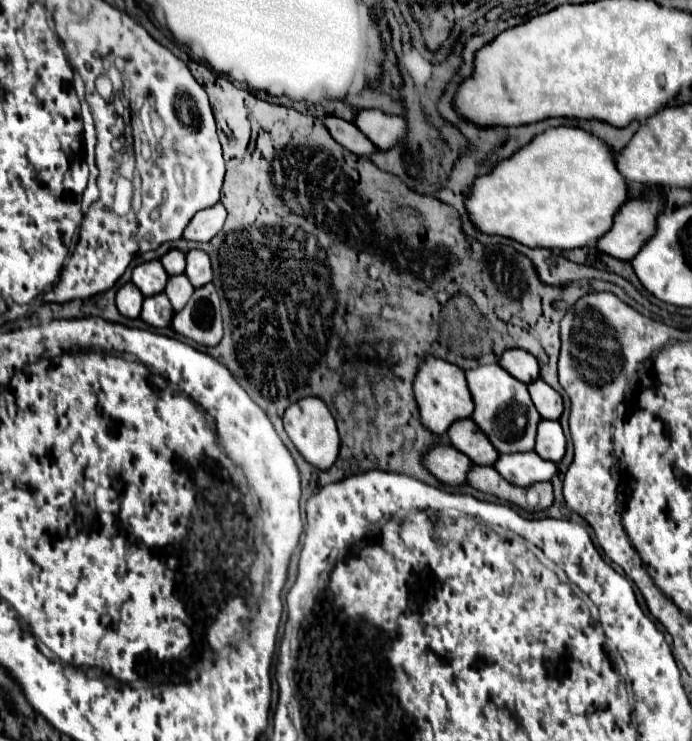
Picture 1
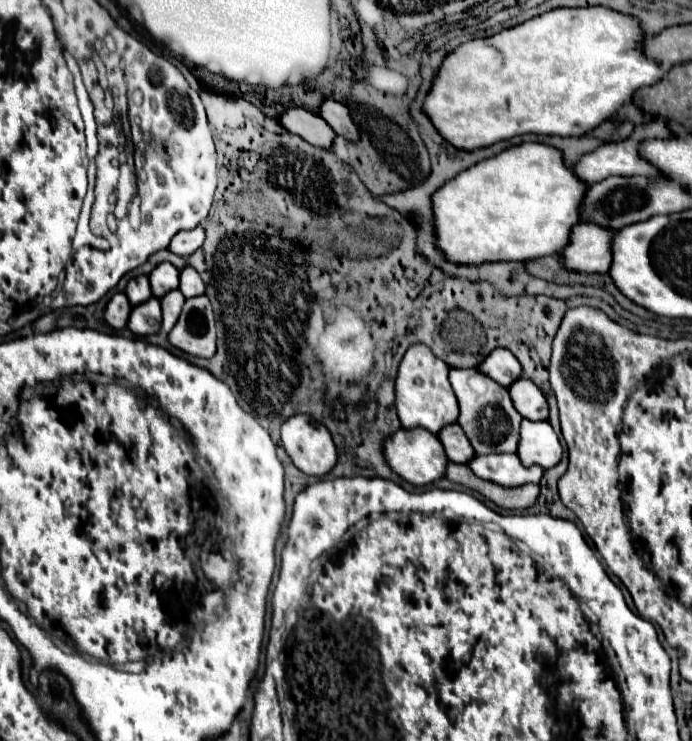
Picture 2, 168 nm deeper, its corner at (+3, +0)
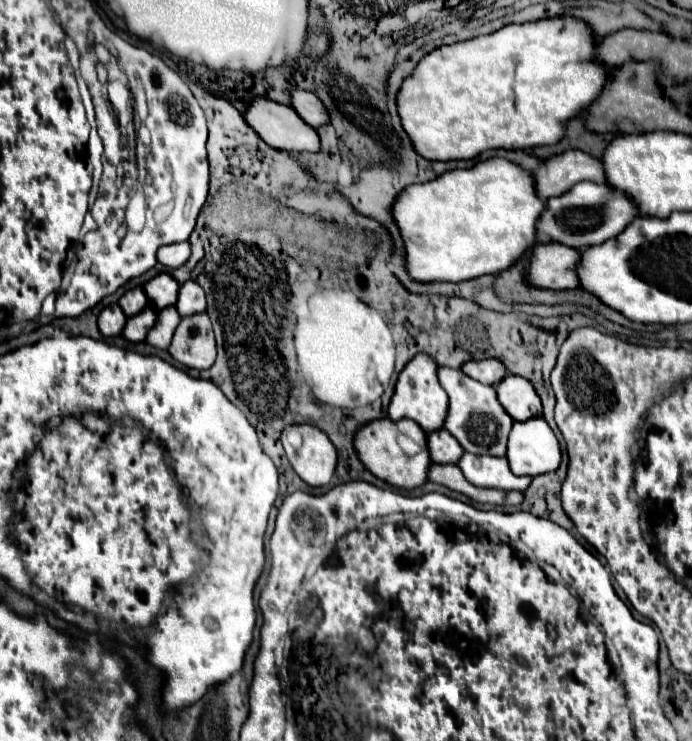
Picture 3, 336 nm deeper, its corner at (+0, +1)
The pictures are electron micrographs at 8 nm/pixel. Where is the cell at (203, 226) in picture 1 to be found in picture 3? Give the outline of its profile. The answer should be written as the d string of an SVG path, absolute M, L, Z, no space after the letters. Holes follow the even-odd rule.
M176 242L176 244L168 244L168 246L162 246L158 250L158 262L162 262L164 266L168 268L178 268L182 266L192 254L192 248L190 248L190 242Z

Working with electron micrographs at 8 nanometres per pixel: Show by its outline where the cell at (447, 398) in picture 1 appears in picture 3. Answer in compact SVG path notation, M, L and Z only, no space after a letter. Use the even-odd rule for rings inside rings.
M418 352L398 376L394 396L388 408L388 418L392 420L410 418L418 422L424 432L440 430L444 426L444 416L448 416L448 394L444 392L444 388L440 388L440 382L436 380L436 370L438 370L436 360L426 352Z

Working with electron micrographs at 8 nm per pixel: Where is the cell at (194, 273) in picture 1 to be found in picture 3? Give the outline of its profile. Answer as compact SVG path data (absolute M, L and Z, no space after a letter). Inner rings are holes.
M188 280L180 286L178 292L178 302L176 308L180 312L180 316L190 316L190 314L198 314L206 310L206 296L204 290L200 288L200 284Z

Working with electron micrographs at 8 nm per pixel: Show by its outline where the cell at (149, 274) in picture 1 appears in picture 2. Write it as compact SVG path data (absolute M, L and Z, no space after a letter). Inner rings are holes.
M141 275L141 277L135 277L135 279L131 279L131 281L127 283L127 287L125 287L125 295L127 295L127 299L129 299L131 307L135 307L135 305L141 305L141 303L145 303L147 299L151 299L149 279L147 279L145 275Z

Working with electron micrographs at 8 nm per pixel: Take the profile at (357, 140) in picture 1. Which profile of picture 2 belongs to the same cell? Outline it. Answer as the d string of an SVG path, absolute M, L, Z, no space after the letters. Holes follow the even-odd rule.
M287 109L277 121L289 133L299 135L301 139L321 149L329 149L335 139L335 133L329 129L329 125L325 125L317 113L311 113L307 109Z

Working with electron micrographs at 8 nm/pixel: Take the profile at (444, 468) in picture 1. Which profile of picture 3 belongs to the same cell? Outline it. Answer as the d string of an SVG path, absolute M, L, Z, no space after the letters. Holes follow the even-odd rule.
M390 418L374 420L356 432L354 446L356 446L356 452L358 452L360 460L364 462L364 466L370 472L374 472L374 476L378 476L380 480L386 480L392 486L410 490L410 488L422 486L428 480L428 470L432 466L432 460L430 460L430 452L428 452L426 434L422 432L420 424L416 424L412 420L398 420L398 422L394 422ZM400 436L406 436L412 442L412 454L404 452L404 448L400 446L400 440L398 440Z

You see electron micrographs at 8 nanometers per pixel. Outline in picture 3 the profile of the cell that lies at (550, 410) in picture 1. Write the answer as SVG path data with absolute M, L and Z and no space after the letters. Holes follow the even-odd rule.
M506 376L498 386L496 394L504 410L518 422L530 420L530 418L540 418L542 416L542 402L532 384L526 378L520 376Z

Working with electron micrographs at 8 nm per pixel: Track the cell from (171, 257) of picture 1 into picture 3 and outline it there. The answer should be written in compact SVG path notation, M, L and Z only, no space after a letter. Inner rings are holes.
M162 272L158 276L154 276L152 280L148 280L144 284L144 292L150 300L150 304L156 308L156 310L162 310L166 306L172 306L176 304L176 298L178 298L178 284L176 280L170 278L168 272Z

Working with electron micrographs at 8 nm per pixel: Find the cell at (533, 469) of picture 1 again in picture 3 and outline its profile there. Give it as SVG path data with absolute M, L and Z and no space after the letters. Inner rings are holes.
M464 454L458 462L458 468L464 472L466 480L484 488L500 490L526 490L532 482L532 476L516 476L508 468L506 458L496 456L472 456Z

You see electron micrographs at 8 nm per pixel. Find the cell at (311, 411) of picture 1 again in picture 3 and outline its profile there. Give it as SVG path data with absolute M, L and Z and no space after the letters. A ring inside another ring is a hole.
M294 424L282 430L282 444L296 474L310 486L324 486L336 470L332 440L312 424Z

